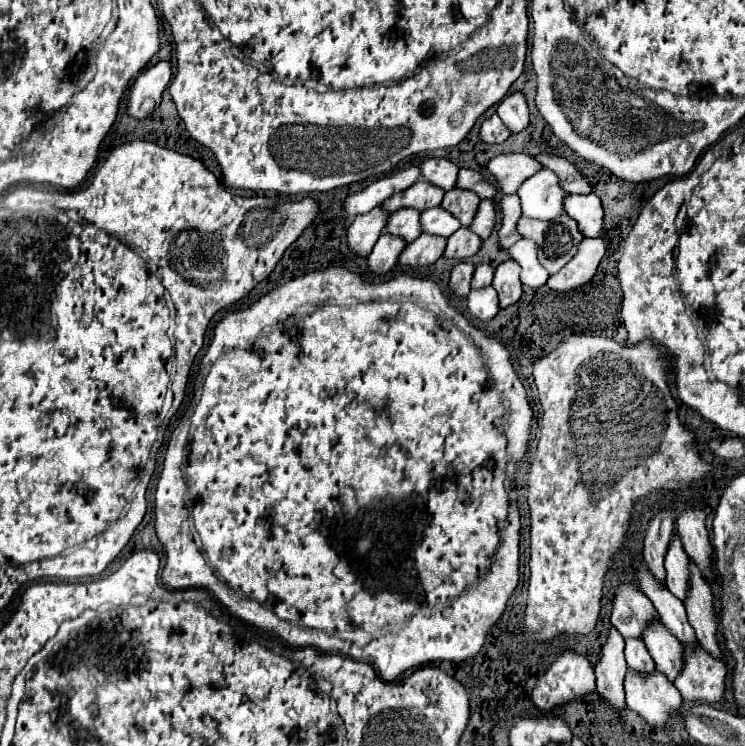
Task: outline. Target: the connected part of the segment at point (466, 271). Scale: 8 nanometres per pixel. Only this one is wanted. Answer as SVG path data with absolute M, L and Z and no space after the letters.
M461 260L453 266L451 270L451 288L457 296L467 296L469 290L471 290L471 276L473 276L473 270L475 266L467 260Z

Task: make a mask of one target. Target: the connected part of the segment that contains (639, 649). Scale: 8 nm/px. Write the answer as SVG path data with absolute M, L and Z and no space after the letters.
M627 638L625 640L625 660L629 664L629 668L637 670L637 672L651 672L655 668L649 650L645 648L645 642L641 638Z

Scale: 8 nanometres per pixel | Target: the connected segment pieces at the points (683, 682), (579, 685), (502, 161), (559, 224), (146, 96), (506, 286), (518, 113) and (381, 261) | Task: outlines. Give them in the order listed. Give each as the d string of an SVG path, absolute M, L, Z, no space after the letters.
M683 644L683 670L679 672L675 686L685 702L719 702L725 690L727 668L713 658L701 644Z
M565 650L537 678L531 698L537 708L549 710L591 690L595 690L593 664L581 654Z
M503 154L487 164L487 170L503 194L515 194L517 188L541 168L543 166L537 164L537 158L531 154Z
M565 214L555 218L555 220L547 220L547 222L523 216L517 222L517 230L519 230L519 234L523 238L531 238L531 240L537 242L537 246L539 246L539 262L547 268L549 274L559 272L577 254L577 248L579 248L581 240L583 240L583 236L581 236L581 232L577 228L577 222L571 216L565 216Z
M157 62L145 70L145 74L139 74L131 86L129 94L129 106L127 112L133 118L145 118L163 96L163 90L167 88L171 80L171 62Z
M515 260L501 262L501 264L495 268L493 288L495 288L497 294L499 294L499 306L501 306L501 308L507 308L507 306L515 304L515 302L521 298L521 294L523 294L523 284L521 284L519 274L521 274L521 270L517 268L517 262L515 262Z
M515 92L507 98L501 100L497 114L501 118L501 122L513 132L523 132L529 126L529 108L525 102L525 96L521 92Z
M383 232L377 240L377 244L373 246L367 262L369 262L369 268L377 274L385 274L389 272L395 262L399 260L401 252L405 250L405 242L403 240L397 240L395 236L387 236L387 232Z

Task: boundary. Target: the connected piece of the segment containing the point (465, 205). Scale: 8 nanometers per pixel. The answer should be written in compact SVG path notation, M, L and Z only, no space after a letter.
M453 188L445 194L441 206L455 214L463 226L469 226L473 222L473 216L477 214L477 208L481 204L481 198L475 192Z

